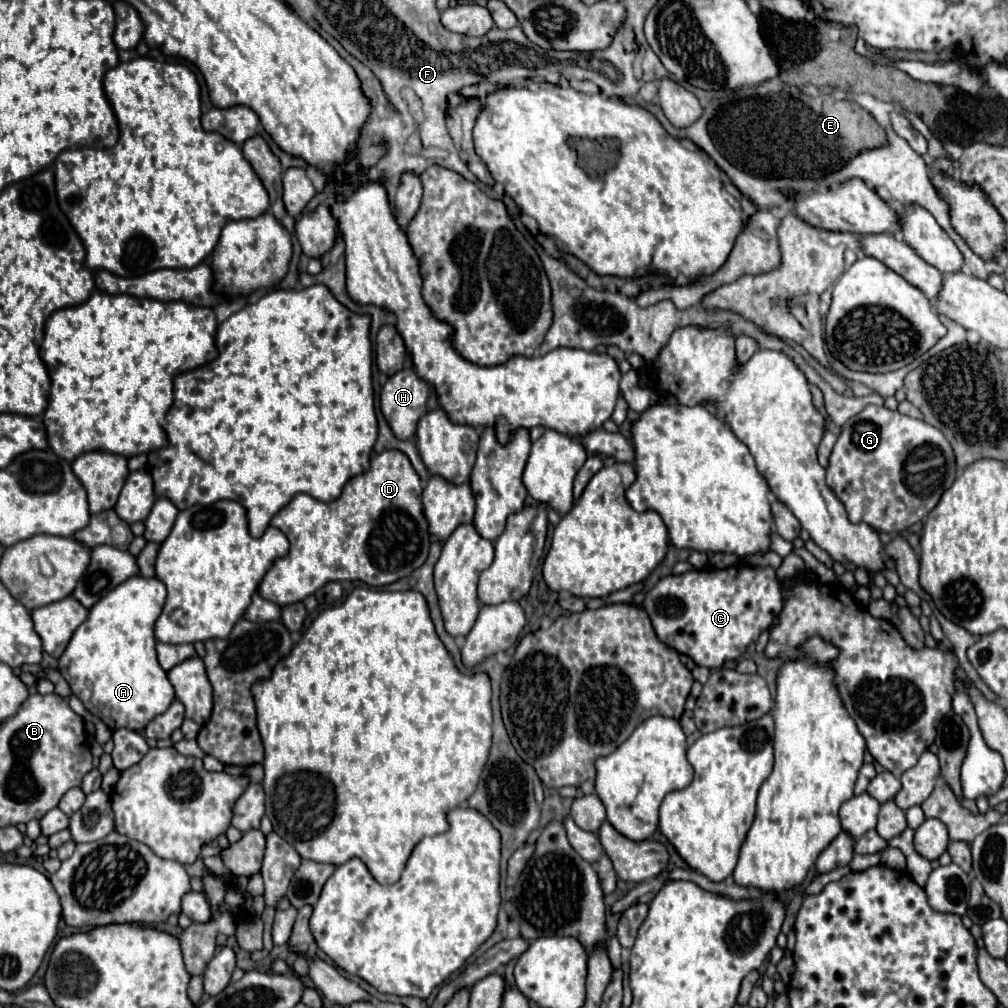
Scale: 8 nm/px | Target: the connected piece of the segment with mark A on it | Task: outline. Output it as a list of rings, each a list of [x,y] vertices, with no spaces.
[[[140,575],[130,577],[90,609],[88,619],[74,631],[66,651],[58,659],[58,669],[72,693],[112,731],[120,727],[132,731],[144,729],[174,699],[166,671],[156,659],[154,623],[164,601],[166,587],[162,581]]]

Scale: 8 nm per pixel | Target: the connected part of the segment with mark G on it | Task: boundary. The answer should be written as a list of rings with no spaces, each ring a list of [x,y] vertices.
[[[868,405],[856,417],[850,417],[844,423],[826,467],[826,483],[842,501],[852,523],[866,523],[876,531],[896,535],[914,525],[918,515],[922,521],[938,505],[942,493],[956,479],[956,473],[958,469],[954,463],[952,447],[936,427],[886,407]]]

